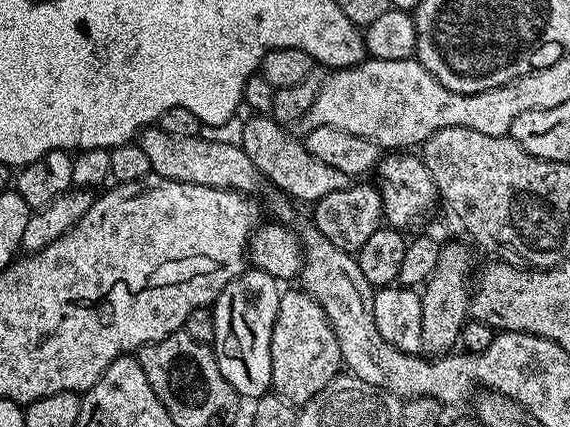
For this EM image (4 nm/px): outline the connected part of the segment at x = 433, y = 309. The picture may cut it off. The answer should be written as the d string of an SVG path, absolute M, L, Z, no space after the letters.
M445 242L440 248L436 272L423 284L422 345L420 351L428 357L443 357L460 343L460 331L470 318L470 279L472 255L460 243Z

